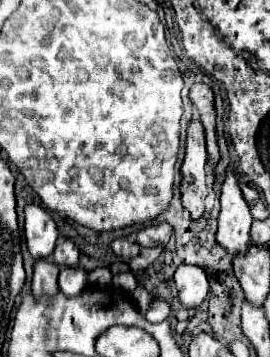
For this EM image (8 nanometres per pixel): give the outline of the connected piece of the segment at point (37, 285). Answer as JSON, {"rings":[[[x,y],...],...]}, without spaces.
{"rings":[[[42,259],[42,261],[36,261],[34,265],[34,277],[32,277],[32,293],[36,297],[40,297],[42,293],[48,293],[48,295],[54,295],[58,293],[58,273],[60,273],[60,267],[50,261],[50,259]]]}

